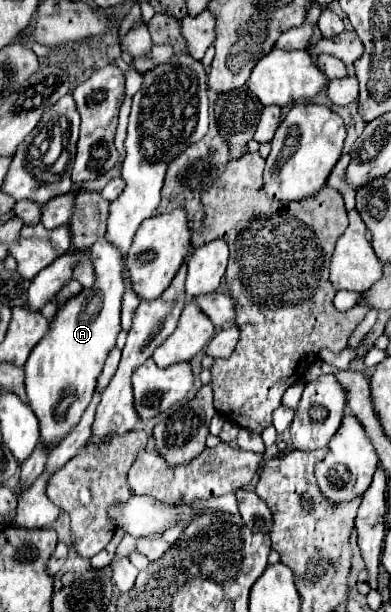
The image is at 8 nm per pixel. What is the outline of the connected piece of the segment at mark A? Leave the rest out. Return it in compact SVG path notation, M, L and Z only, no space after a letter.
M100 238L90 246L94 264L94 286L84 288L58 308L50 320L50 332L34 346L26 370L28 404L40 420L40 440L58 446L58 442L80 422L92 400L96 378L104 366L108 352L116 346L120 332L120 304L124 296L122 252L108 238Z

